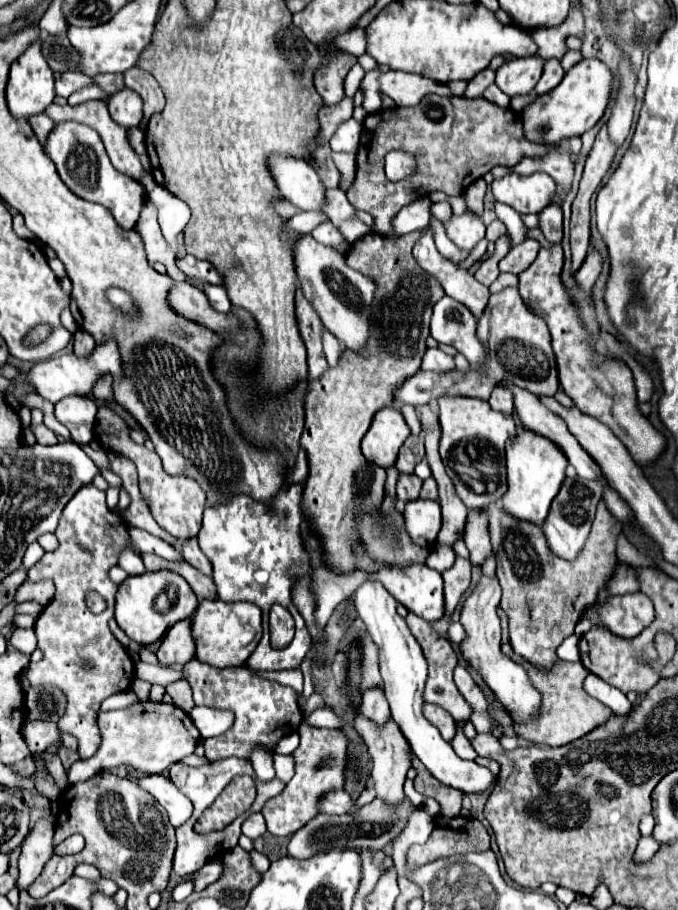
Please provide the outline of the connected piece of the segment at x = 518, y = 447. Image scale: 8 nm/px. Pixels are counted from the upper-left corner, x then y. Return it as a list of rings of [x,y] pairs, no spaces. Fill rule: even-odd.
[[[519,428],[515,438],[505,444],[505,458],[507,458],[507,484],[509,490],[505,492],[503,508],[513,514],[515,518],[529,520],[533,524],[541,524],[547,518],[551,500],[557,496],[567,468],[567,458],[561,448],[557,448],[549,438],[531,432],[527,428]]]

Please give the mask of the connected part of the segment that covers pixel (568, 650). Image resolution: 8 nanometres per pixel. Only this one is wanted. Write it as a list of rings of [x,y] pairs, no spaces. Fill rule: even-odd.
[[[573,634],[569,636],[559,648],[557,648],[557,658],[561,660],[571,660],[571,662],[577,662],[579,660],[579,636]]]

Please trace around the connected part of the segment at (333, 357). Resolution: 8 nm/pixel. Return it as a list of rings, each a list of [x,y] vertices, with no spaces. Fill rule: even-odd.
[[[323,330],[323,350],[325,350],[325,358],[327,358],[327,364],[329,366],[335,366],[337,364],[337,358],[339,354],[343,352],[341,348],[341,342],[337,338],[333,338],[333,334],[329,330]]]

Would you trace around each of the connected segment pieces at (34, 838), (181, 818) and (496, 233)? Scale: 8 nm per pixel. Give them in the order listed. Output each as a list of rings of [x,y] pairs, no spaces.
[[[53,814],[45,820],[39,820],[35,828],[23,842],[23,850],[19,856],[19,880],[17,886],[29,886],[43,870],[45,862],[53,854]]]
[[[155,774],[155,776],[141,776],[137,782],[145,792],[149,792],[165,810],[169,816],[169,822],[177,828],[181,822],[185,822],[193,810],[189,798],[185,798],[177,786],[169,782],[169,778]]]
[[[493,220],[489,226],[487,226],[487,240],[489,242],[495,242],[495,238],[499,238],[501,234],[505,234],[507,230],[505,230],[505,224],[501,222],[501,220]]]

